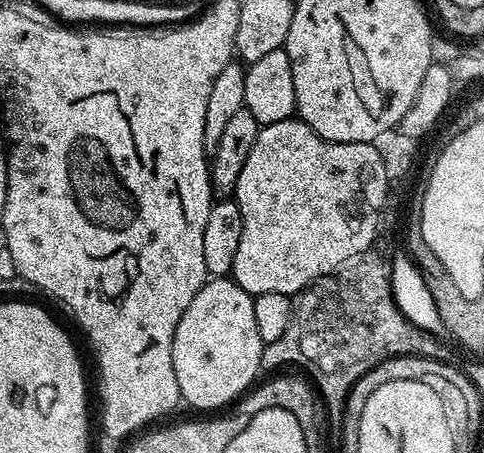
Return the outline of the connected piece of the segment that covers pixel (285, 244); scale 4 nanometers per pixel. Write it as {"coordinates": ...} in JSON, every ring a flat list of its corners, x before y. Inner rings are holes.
{"coordinates":[[297,118,261,125,256,134,256,142,252,142,252,150,240,170,240,178,236,178,236,186,232,193,232,199,238,205,242,219,240,247,236,250,232,278,253,297,260,294,284,294,293,297,322,276,330,276,341,264,348,264,353,256,371,251,373,244,370,243,373,242,374,235,378,232,378,215,381,214,382,207,386,204,386,187,388,187,388,181,384,174,384,162,380,162,380,154,373,142,369,144,348,142,345,144,325,140,317,136,303,120]]}

